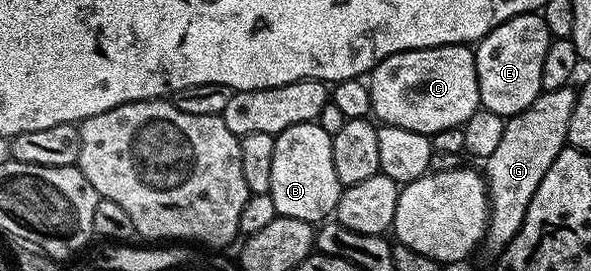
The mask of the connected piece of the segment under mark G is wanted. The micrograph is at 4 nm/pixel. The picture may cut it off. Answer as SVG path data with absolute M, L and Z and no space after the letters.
M574 88L557 91L544 91L525 111L515 117L506 118L507 126L501 135L501 144L493 150L493 155L485 158L485 180L487 183L487 236L485 249L492 255L498 255L507 248L507 244L521 231L529 203L545 179L545 171L553 167L553 159L561 155L567 145L569 119L573 119L575 106Z

